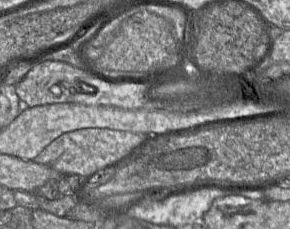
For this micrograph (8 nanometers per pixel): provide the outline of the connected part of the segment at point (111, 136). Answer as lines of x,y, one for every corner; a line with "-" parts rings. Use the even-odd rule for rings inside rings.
83,128
63,133
53,140
38,156
34,162
48,165
61,175
76,174
80,177
90,177
101,169
111,166
120,160
126,153
135,147
148,134
138,134
128,131
112,130
107,128

